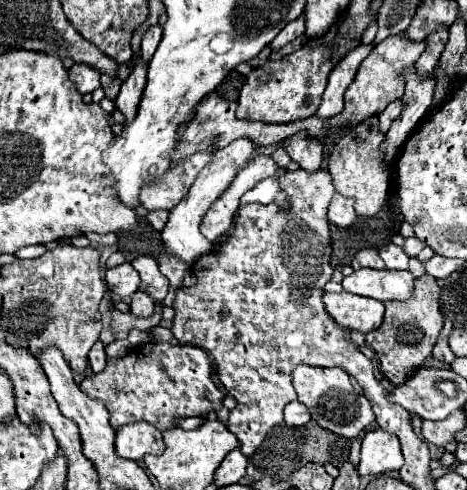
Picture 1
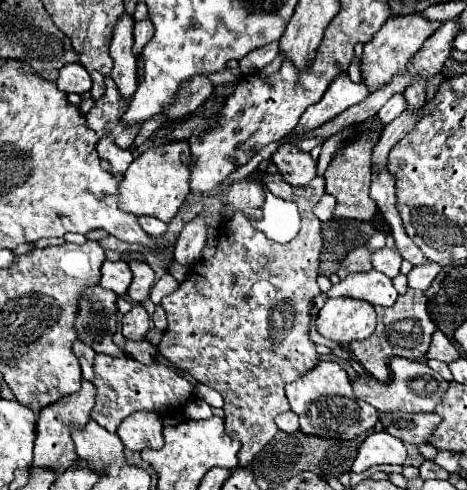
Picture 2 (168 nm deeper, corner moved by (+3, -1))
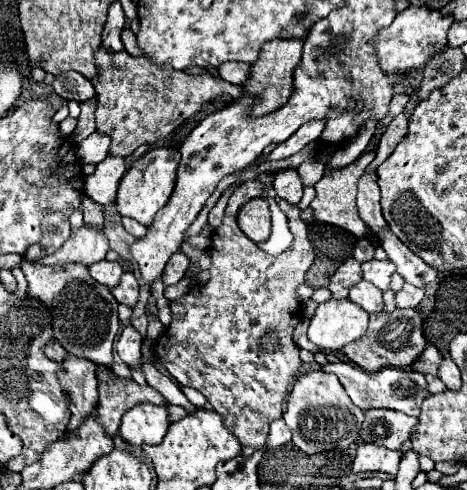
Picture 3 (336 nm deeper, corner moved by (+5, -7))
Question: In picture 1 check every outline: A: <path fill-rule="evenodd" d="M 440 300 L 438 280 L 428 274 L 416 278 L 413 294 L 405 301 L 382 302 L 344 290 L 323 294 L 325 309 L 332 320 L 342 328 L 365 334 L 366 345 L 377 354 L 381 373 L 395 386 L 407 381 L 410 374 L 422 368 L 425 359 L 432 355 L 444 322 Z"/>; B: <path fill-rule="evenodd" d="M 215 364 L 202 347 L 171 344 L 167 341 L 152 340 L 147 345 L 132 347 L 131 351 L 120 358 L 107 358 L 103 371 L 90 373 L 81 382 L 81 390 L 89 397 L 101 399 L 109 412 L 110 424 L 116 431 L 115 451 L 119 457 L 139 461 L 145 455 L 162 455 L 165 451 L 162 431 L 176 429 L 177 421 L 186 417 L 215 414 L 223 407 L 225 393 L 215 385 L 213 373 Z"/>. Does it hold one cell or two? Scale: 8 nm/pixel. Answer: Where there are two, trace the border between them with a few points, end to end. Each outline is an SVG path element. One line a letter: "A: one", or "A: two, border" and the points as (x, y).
A: two, border (384, 302), (384, 312), (380, 324), (365, 334)
B: two, border (116, 431), (124, 424), (141, 421), (149, 422), (161, 432)

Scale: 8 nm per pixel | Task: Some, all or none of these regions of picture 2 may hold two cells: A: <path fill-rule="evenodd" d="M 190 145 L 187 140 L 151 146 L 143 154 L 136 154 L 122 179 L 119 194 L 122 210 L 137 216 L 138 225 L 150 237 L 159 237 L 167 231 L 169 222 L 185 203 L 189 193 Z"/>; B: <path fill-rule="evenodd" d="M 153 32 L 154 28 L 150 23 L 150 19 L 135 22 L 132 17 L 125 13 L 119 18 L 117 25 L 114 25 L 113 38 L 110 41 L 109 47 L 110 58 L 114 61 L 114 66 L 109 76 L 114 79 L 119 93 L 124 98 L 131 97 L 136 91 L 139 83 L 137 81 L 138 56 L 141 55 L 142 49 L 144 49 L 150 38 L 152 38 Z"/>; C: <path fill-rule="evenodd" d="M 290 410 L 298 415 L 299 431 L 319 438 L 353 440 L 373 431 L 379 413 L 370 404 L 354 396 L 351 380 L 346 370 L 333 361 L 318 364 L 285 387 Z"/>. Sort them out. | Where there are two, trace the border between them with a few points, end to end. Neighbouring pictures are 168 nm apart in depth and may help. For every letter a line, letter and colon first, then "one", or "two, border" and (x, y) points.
A: two, border (137, 217), (140, 215), (152, 215), (158, 217), (166, 224)
B: two, border (134, 20), (132, 26), (132, 52), (137, 56)
C: one

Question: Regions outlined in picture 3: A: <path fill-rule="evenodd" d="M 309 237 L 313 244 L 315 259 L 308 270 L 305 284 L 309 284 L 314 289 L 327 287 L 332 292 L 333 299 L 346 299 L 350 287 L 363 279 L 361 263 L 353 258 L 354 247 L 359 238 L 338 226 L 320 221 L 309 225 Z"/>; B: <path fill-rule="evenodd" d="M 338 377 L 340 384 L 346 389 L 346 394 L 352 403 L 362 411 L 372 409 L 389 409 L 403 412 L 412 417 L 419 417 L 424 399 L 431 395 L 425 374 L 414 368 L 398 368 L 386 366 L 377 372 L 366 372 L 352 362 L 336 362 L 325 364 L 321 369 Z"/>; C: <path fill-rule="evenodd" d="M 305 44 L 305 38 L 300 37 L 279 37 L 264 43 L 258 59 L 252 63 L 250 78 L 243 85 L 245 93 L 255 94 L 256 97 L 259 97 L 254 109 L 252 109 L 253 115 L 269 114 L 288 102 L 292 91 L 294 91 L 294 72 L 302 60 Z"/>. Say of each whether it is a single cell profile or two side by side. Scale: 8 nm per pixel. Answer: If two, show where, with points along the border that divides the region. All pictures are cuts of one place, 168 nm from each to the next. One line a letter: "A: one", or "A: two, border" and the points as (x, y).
A: two, border (352, 257), (348, 257), (333, 272), (327, 287)
B: one
C: one

